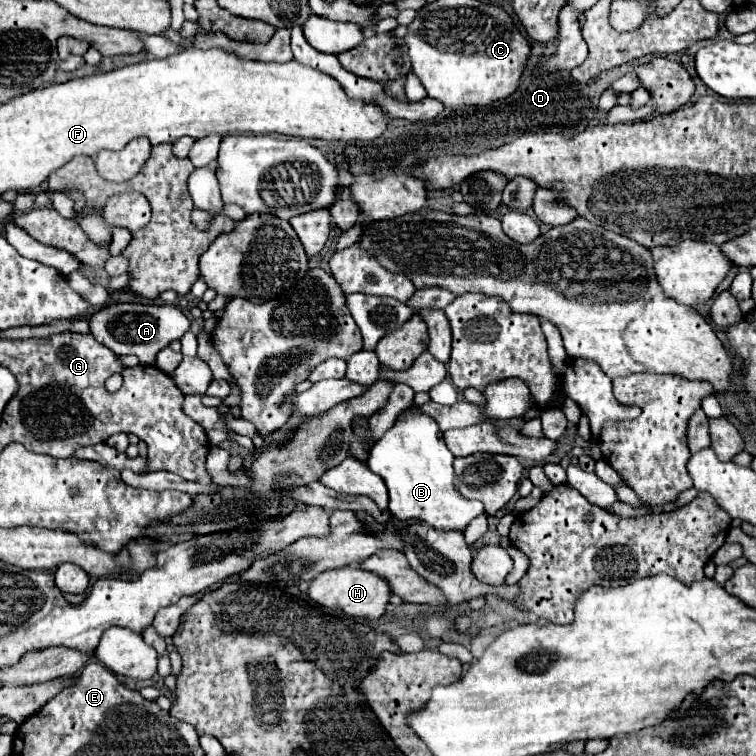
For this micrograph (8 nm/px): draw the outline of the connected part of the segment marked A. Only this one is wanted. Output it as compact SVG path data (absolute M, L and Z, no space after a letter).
M115 303L89 317L91 335L117 355L137 355L143 365L151 365L161 349L171 341L181 339L189 329L189 319L175 305L143 305L143 303Z

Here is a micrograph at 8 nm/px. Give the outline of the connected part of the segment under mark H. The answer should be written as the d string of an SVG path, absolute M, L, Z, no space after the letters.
M355 565L351 567L341 567L341 569L331 569L315 577L307 589L309 597L317 601L323 607L329 609L341 609L347 615L353 617L365 617L365 619L379 619L385 613L385 607L391 597L391 587L385 579L379 575L373 575L371 571L359 569Z

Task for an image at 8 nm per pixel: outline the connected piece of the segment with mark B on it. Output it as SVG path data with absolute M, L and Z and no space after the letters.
M405 409L395 425L373 445L367 459L371 471L379 473L389 489L389 511L399 519L421 519L435 529L463 531L471 519L485 513L481 501L465 501L453 489L453 453L447 449L441 429L433 417Z

